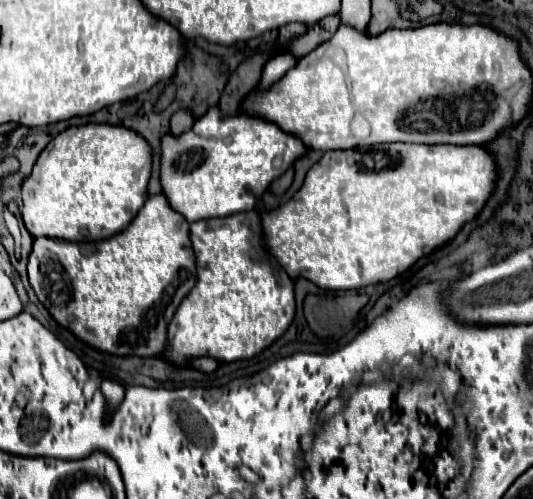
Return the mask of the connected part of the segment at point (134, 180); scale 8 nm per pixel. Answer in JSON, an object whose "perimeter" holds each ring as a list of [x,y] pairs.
{"perimeter":[[[112,124],[70,126],[60,132],[38,156],[32,174],[22,184],[22,220],[32,236],[48,236],[72,242],[94,242],[110,238],[128,226],[146,200],[152,174],[152,148],[134,130]]]}

